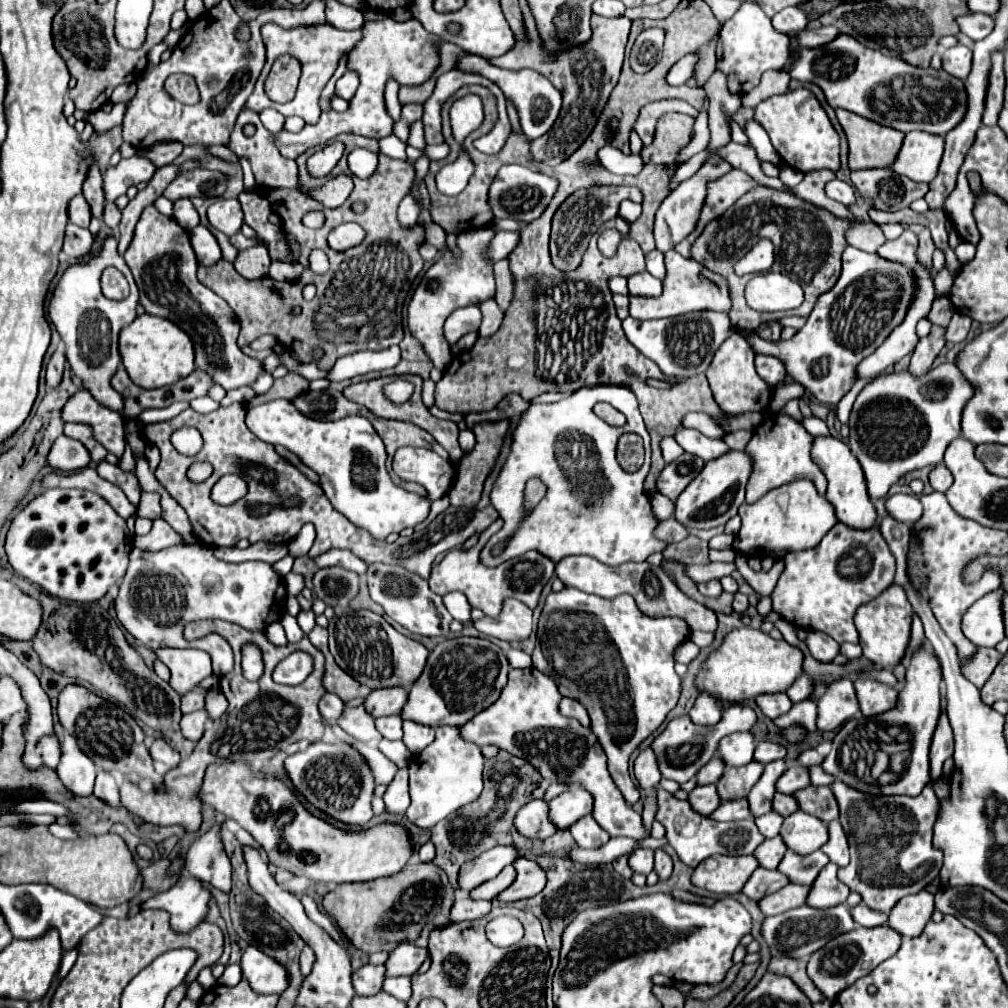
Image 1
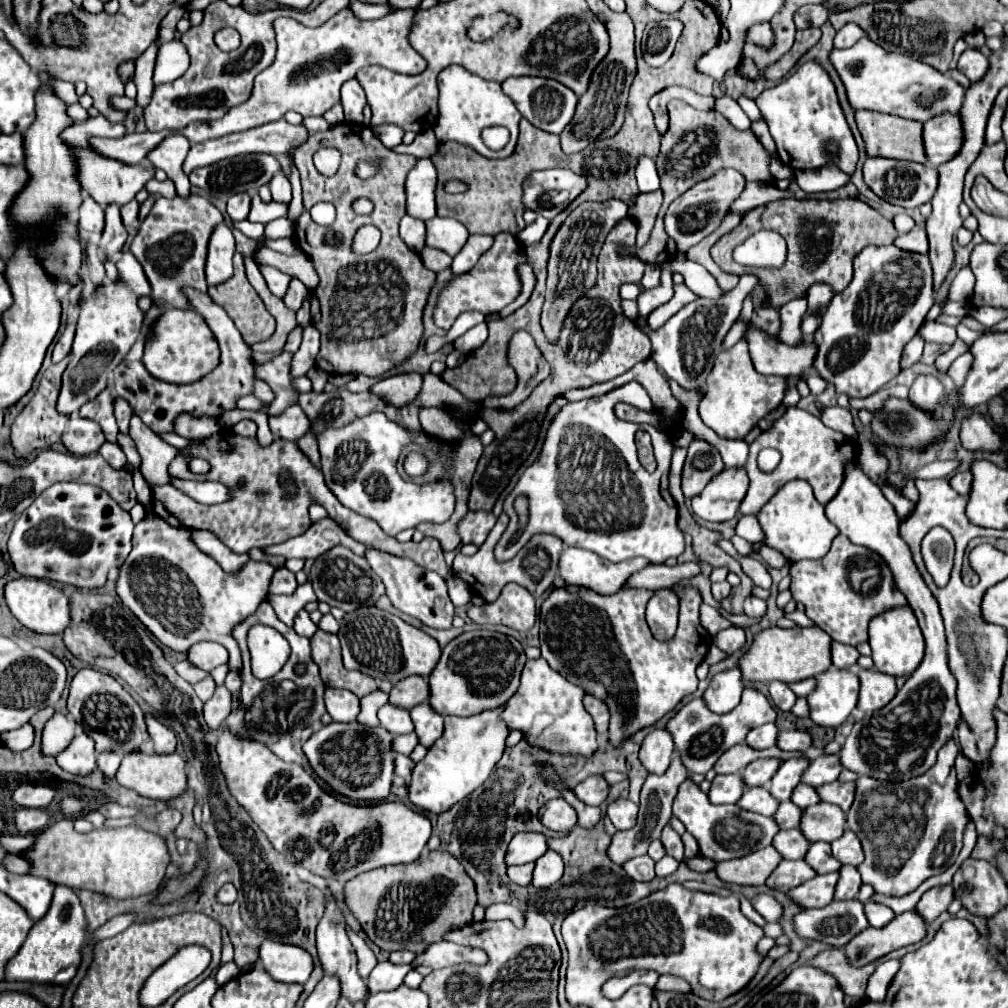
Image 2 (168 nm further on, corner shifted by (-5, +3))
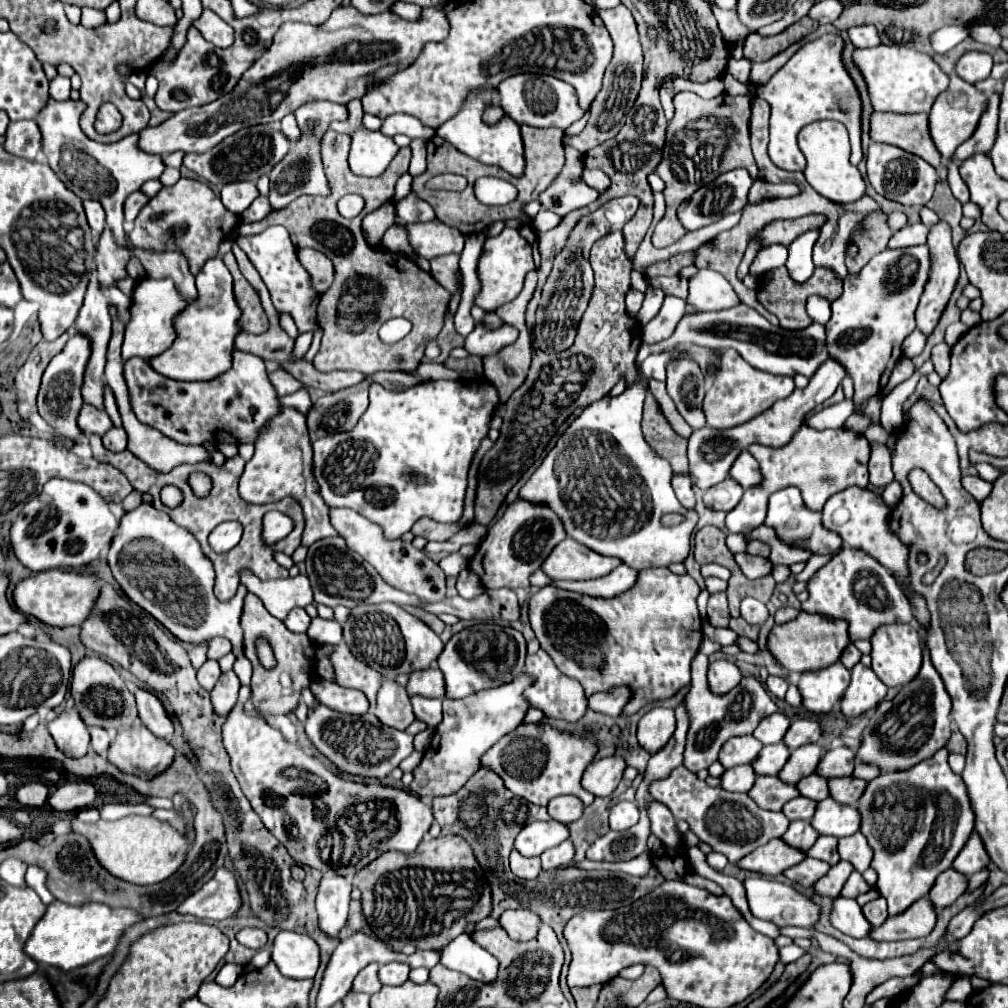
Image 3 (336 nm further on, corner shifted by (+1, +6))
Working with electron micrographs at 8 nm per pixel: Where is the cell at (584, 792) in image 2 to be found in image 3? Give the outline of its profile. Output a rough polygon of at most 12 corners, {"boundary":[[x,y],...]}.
{"boundary":[[622,756],[592,762],[582,786],[594,796],[610,796],[622,780]]}

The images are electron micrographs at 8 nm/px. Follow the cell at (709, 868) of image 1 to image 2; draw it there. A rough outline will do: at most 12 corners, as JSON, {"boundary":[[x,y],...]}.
{"boundary":[[770,845],[716,863],[724,883],[764,885],[780,863]]}

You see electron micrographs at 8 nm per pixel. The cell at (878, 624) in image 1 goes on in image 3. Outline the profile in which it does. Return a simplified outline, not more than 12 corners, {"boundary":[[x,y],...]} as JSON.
{"boundary":[[918,628],[874,632],[872,670],[888,686],[912,682],[922,666]]}

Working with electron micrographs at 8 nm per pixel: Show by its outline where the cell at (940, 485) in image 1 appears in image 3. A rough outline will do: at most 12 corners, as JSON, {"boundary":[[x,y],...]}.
{"boundary":[[964,476],[962,484],[976,500],[986,500],[992,484],[980,476]]}

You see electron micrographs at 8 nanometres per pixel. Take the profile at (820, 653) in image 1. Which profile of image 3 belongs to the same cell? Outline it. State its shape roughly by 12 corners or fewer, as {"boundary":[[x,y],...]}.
{"boundary":[[854,644],[844,650],[840,662],[848,670],[860,662],[862,652]]}

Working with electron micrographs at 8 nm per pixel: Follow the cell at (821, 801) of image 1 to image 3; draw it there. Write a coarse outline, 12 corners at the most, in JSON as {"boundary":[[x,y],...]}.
{"boundary":[[848,776],[830,778],[830,796],[854,804],[868,782]]}

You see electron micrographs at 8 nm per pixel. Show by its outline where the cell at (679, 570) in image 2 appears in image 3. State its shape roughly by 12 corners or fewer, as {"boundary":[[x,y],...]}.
{"boundary":[[620,564],[586,582],[550,582],[554,588],[614,598],[638,572]]}

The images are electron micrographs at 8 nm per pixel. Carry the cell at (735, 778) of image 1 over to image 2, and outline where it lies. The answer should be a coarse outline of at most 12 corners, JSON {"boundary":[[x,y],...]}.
{"boundary":[[756,759],[742,771],[746,787],[764,787],[780,759]]}

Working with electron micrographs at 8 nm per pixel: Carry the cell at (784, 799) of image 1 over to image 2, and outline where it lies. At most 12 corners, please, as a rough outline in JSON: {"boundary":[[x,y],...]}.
{"boundary":[[800,783],[792,791],[790,801],[800,809],[816,805],[814,787]]}

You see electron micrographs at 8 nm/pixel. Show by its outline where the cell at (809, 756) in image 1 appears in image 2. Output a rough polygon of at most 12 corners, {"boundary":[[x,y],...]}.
{"boundary":[[748,745],[730,747],[714,765],[716,773],[740,773],[758,757],[783,761],[803,752],[756,751]]}

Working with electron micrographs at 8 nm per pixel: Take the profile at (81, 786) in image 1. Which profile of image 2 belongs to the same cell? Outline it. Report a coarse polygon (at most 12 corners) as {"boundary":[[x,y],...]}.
{"boundary":[[82,733],[56,757],[74,775],[96,769],[94,741]]}

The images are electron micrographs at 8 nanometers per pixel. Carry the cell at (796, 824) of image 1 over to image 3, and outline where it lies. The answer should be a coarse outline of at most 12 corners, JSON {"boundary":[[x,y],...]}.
{"boundary":[[834,798],[818,804],[812,826],[820,834],[844,838],[860,830],[856,806]]}

